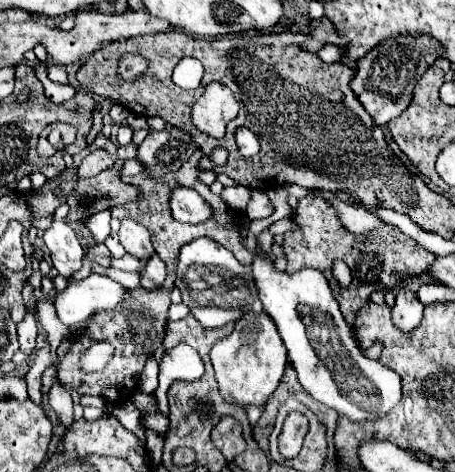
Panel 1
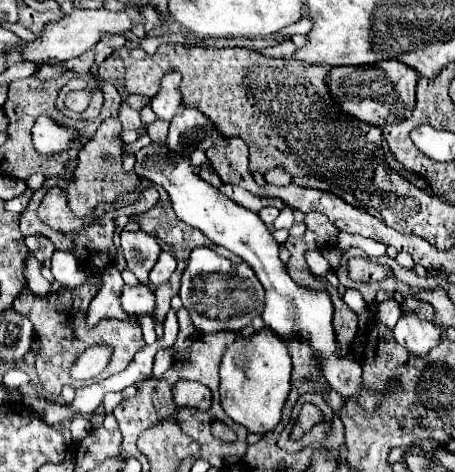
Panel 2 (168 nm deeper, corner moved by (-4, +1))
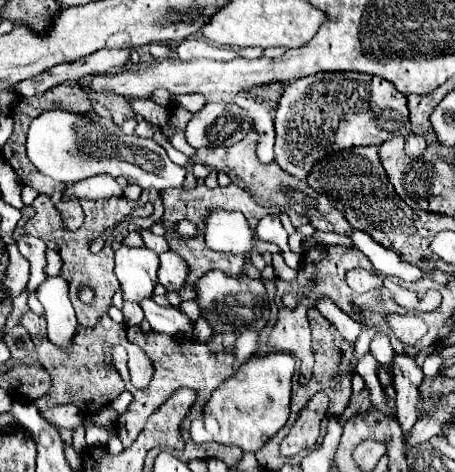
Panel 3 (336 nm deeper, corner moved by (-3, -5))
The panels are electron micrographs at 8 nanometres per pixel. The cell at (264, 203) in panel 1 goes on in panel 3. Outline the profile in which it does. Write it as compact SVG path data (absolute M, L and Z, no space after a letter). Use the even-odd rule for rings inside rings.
M264 216L258 226L256 226L258 238L266 240L266 242L274 242L282 248L282 252L288 252L288 232L284 230L282 222L278 216Z

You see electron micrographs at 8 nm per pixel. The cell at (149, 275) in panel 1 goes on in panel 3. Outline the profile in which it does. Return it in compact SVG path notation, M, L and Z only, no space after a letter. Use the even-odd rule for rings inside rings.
M164 252L160 254L160 270L158 270L158 282L166 290L178 290L184 284L188 266L186 262L174 254L174 252Z

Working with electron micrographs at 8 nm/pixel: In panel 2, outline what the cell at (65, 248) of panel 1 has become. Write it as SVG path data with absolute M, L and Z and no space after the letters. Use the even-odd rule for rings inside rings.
M55 252L53 254L51 274L53 274L55 282L59 282L61 288L67 288L67 290L81 286L87 280L83 266L79 266L79 260L71 252Z

